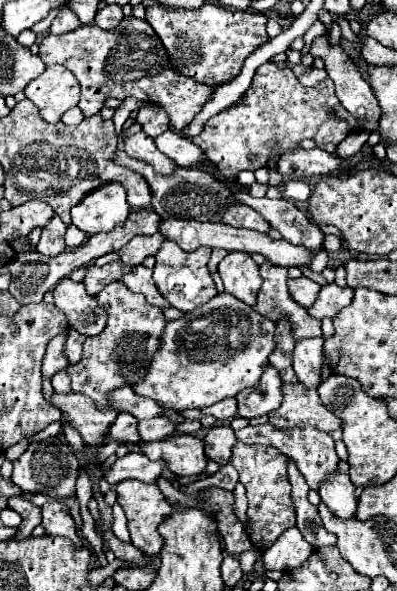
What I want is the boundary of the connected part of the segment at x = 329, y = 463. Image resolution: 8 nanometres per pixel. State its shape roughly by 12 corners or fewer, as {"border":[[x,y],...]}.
{"border":[[270,423],[236,431],[296,459],[318,491],[336,471],[334,439],[316,429],[276,429]]}

